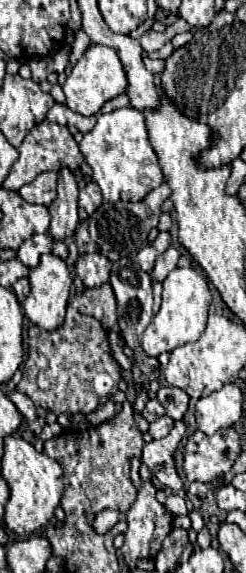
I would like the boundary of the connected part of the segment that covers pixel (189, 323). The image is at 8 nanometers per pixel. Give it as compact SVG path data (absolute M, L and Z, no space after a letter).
M176 267L174 271L170 271L162 283L160 311L154 315L152 323L142 333L140 345L146 351L146 355L158 357L162 353L170 353L172 349L176 349L184 343L198 339L202 335L202 331L206 329L210 301L212 301L212 295L210 295L208 283L206 283L204 275L200 275L194 267L188 267L188 269Z

